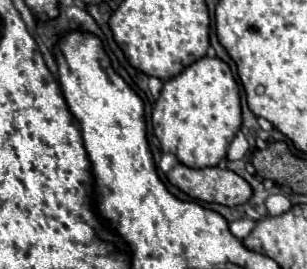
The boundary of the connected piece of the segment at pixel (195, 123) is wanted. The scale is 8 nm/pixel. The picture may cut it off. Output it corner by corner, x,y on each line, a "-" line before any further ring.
202,57
194,65
186,67
180,75
168,79
160,91
152,111
152,127
154,135
162,143
164,153
174,153
180,163
186,167
214,167
218,165
230,147
230,141
238,133
242,125
242,109
240,109
240,91
238,83
232,75
228,63
218,57

